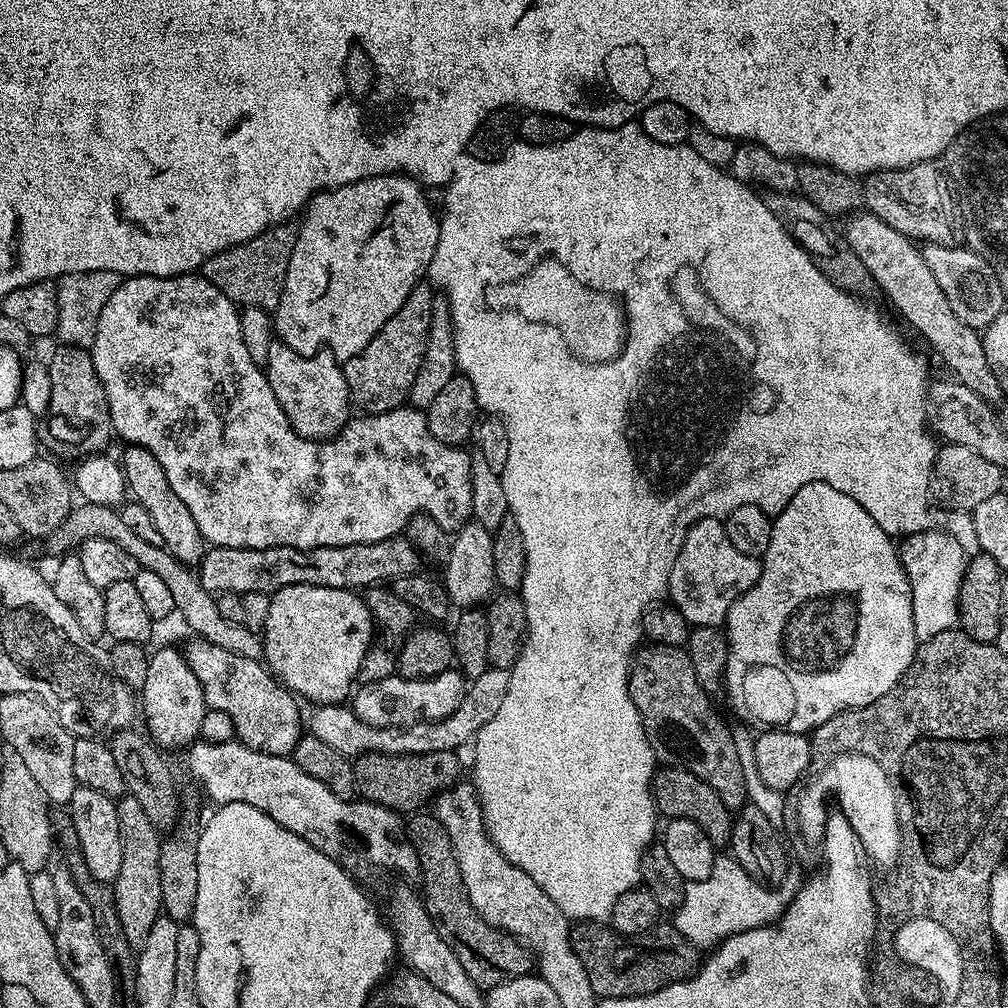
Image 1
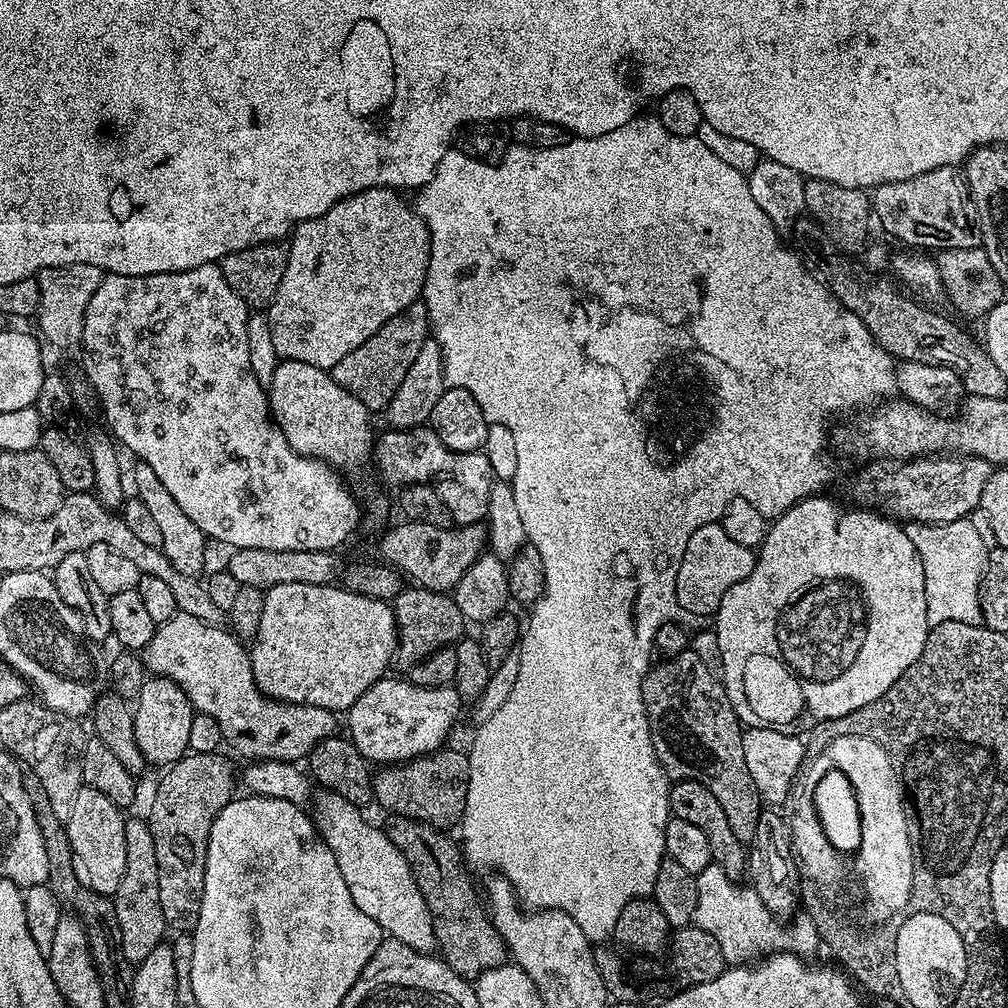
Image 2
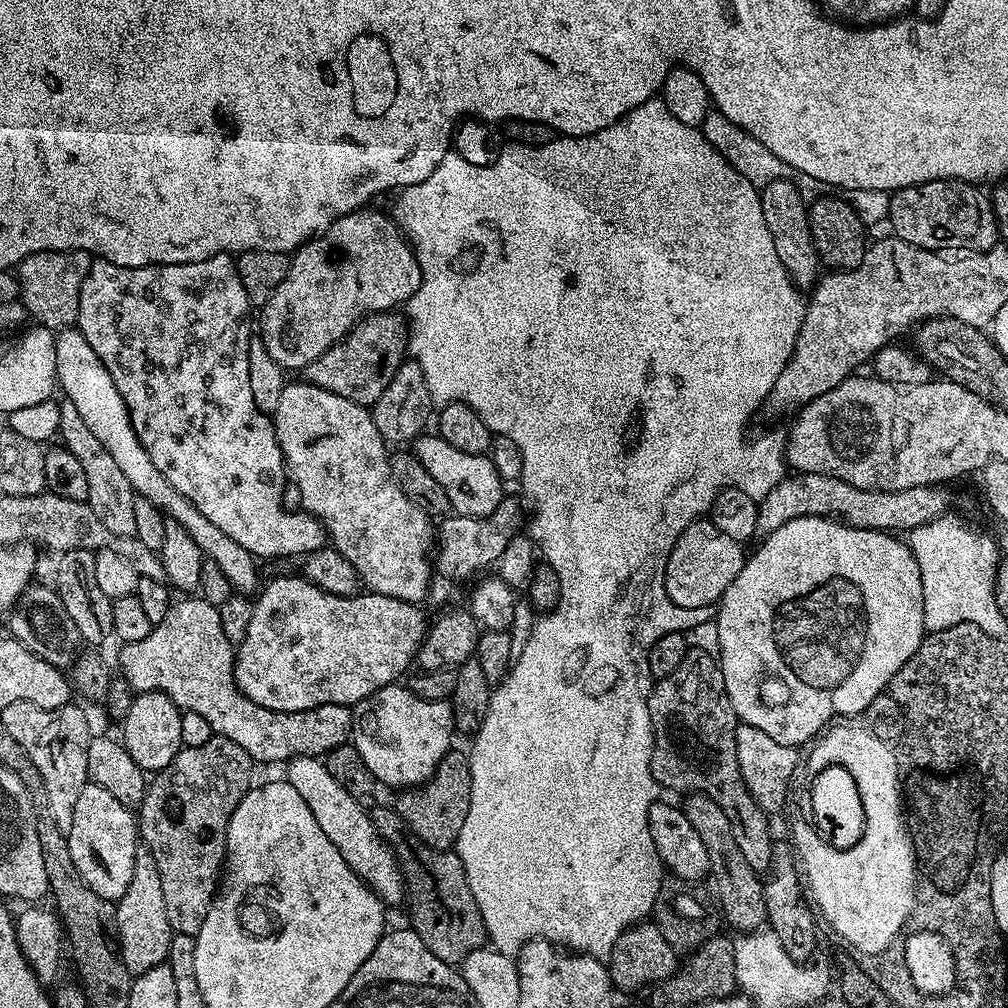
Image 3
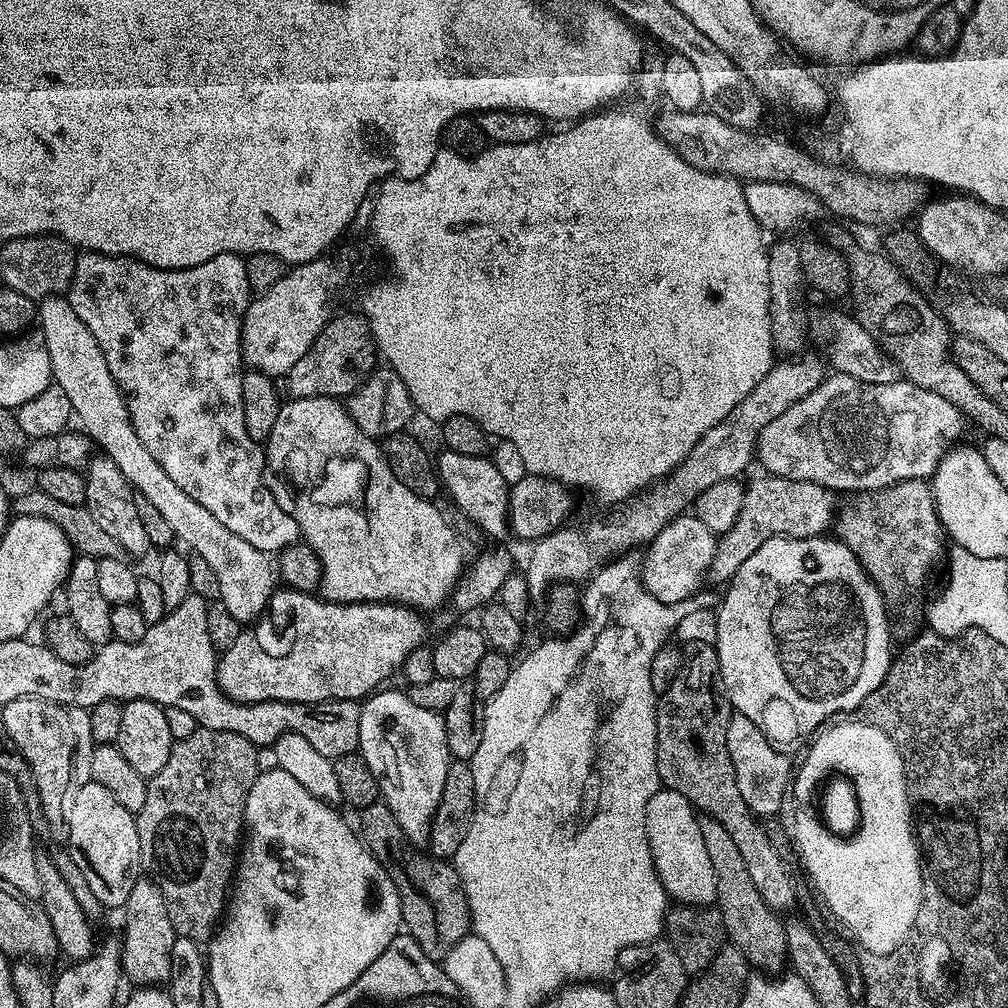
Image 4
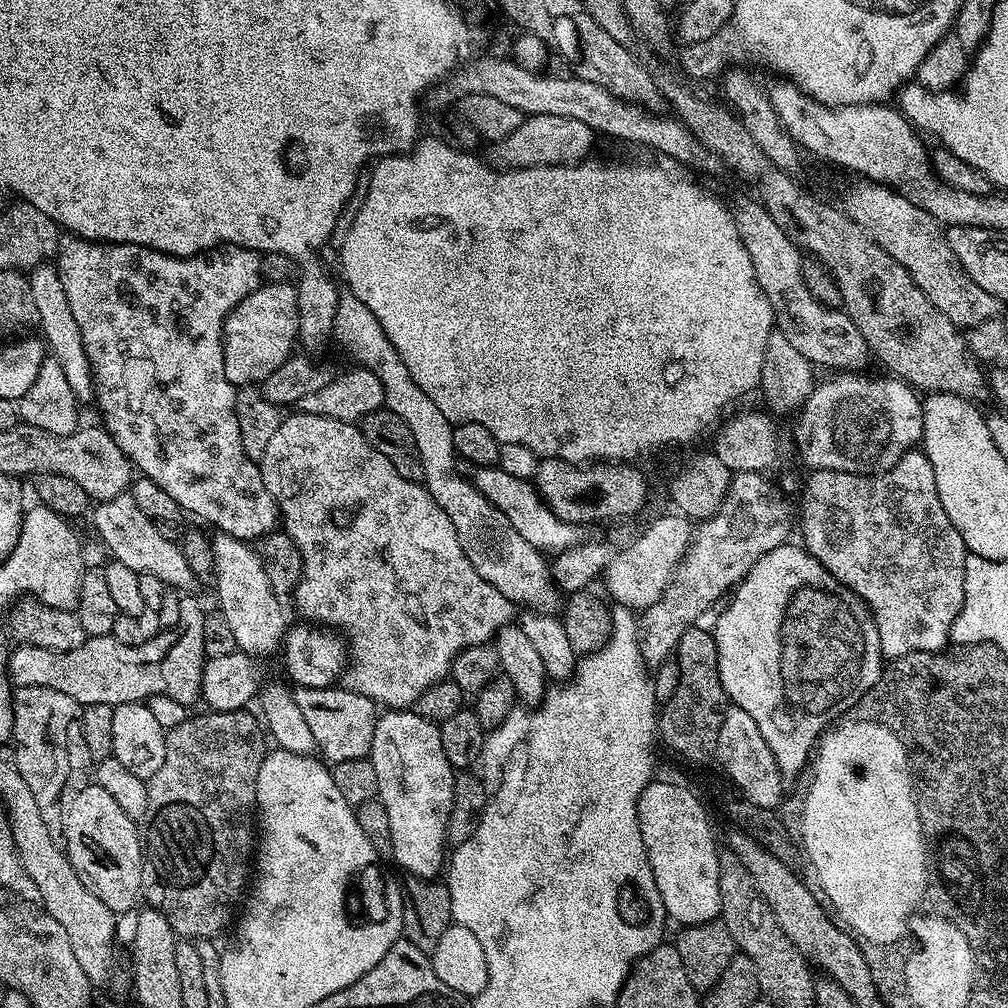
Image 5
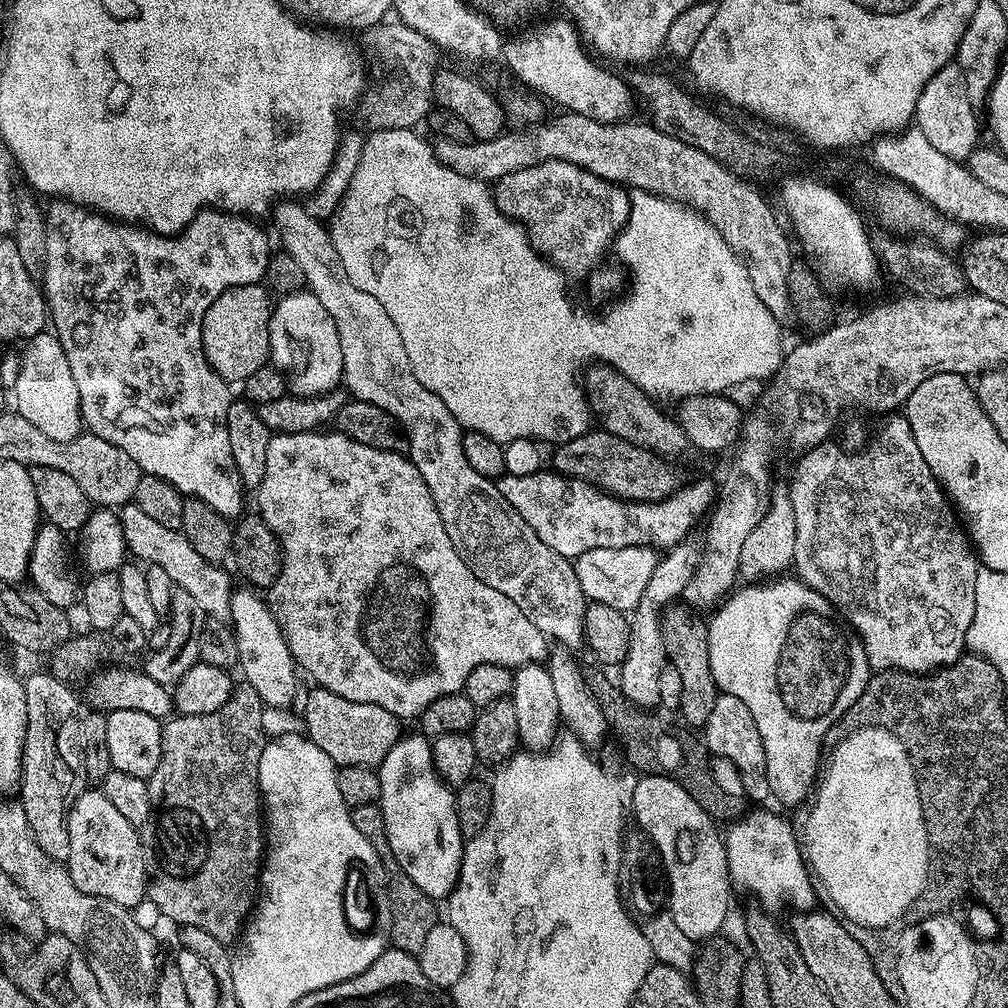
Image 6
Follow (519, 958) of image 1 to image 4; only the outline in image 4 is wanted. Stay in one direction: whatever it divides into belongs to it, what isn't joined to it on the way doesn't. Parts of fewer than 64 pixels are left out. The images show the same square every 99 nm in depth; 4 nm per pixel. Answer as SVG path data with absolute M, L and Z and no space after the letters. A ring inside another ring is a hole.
M383 802L359 809L358 816L358 835L364 841L364 847L388 869L388 875L396 884L400 895L400 919L407 935L416 939L431 960L443 961L444 955L463 936L469 935L472 922L462 876L458 874L455 863L425 854L409 844L402 834L402 826L398 826L398 818L394 818L390 806Z

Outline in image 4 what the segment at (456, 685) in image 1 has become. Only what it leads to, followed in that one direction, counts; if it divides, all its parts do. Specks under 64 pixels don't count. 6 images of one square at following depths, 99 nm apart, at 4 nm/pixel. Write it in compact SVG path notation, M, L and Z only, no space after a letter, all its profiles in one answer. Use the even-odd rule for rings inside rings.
M377 690L360 704L358 755L374 770L382 802L390 806L402 834L413 846L424 846L432 829L442 790L446 790L446 774L450 757L446 746L446 726L441 713L417 706L407 691Z

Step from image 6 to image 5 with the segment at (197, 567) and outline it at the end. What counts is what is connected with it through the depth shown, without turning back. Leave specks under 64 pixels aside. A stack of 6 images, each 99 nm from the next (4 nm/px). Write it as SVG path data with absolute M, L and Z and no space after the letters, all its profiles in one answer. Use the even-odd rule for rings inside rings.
M130 492L116 495L112 499L97 503L92 510L90 520L93 520L97 532L105 546L110 550L110 556L122 562L124 566L138 574L153 574L165 586L180 592L190 592L198 581L183 549L173 540L166 539L147 518Z

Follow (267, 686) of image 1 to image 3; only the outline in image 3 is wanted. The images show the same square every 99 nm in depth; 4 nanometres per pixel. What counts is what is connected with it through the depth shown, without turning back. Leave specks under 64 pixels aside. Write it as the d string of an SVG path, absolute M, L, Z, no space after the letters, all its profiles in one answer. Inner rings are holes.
M180 598L162 618L162 622L152 625L150 634L142 642L124 644L120 652L119 675L133 690L133 693L161 692L171 698L181 710L199 714L210 722L213 733L238 742L246 754L257 764L276 764L293 760L296 756L323 757L330 750L349 743L352 734L352 708L343 704L327 704L301 712L271 712L266 706L258 706L238 690L234 678L236 653L230 638L222 631L220 609L202 598Z

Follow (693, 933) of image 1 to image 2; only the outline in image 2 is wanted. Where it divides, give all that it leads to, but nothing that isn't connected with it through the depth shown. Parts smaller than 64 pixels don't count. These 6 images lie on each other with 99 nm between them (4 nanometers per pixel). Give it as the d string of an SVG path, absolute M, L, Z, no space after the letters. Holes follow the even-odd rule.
M714 862L708 864L706 870L695 873L695 878L698 890L695 927L706 930L706 934L710 934L714 942L718 942L725 965L744 966L769 954L778 952L808 954L804 952L812 952L816 947L818 949L821 947L821 939L812 920L793 919L792 928L787 928L784 925L787 923L764 905L756 891L729 878L726 870L722 870L722 866Z

